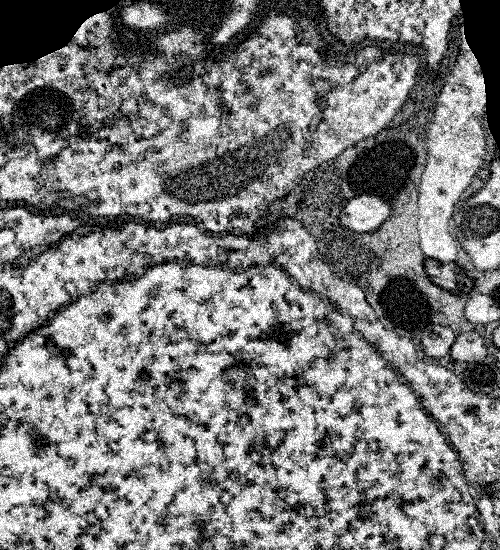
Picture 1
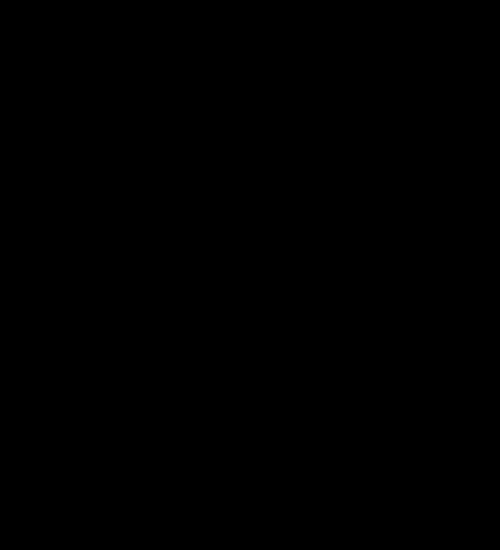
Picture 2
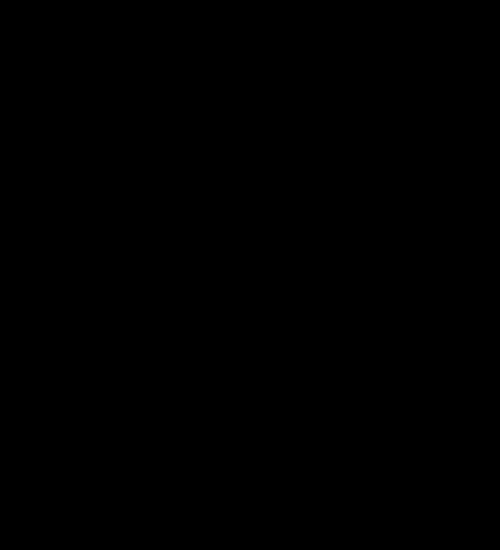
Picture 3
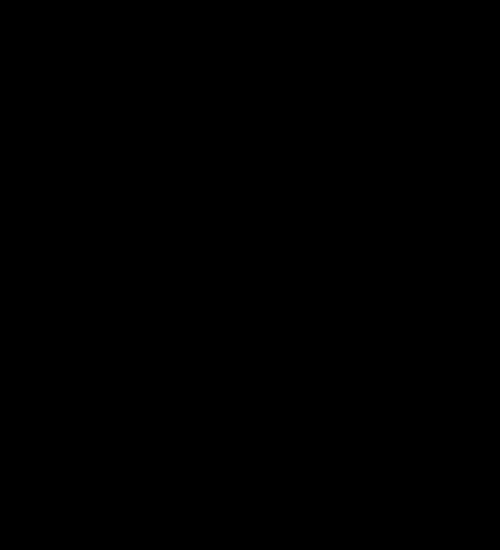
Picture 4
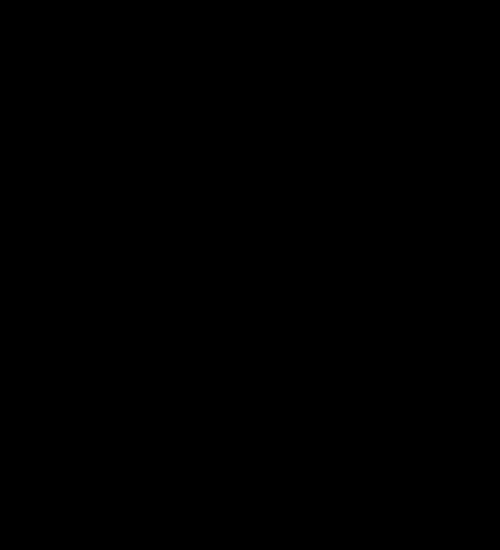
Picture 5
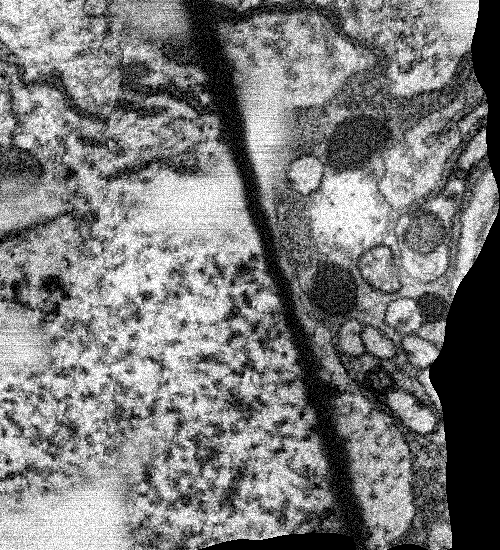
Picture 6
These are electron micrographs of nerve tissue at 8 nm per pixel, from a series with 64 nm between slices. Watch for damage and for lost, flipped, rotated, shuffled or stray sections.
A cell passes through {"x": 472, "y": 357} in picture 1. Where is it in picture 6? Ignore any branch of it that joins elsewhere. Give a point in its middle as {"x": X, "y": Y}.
{"x": 377, "y": 342}

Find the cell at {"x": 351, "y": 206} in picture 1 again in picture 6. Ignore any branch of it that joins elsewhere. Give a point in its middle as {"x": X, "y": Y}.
{"x": 305, "y": 175}

